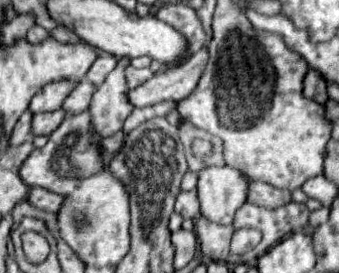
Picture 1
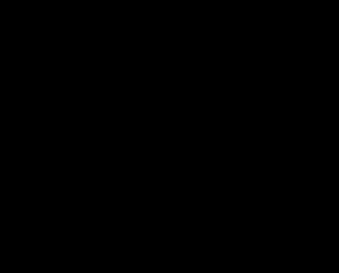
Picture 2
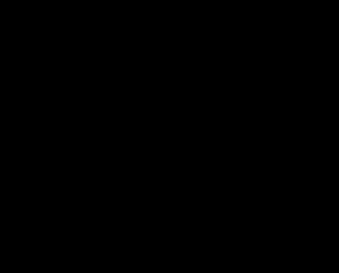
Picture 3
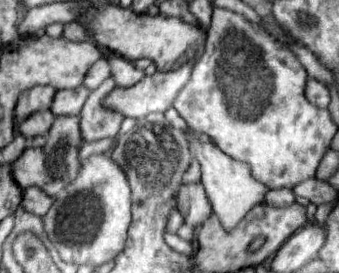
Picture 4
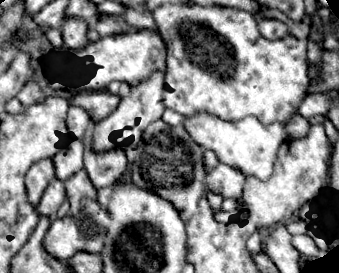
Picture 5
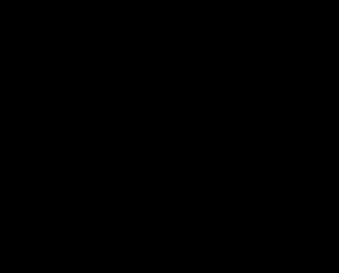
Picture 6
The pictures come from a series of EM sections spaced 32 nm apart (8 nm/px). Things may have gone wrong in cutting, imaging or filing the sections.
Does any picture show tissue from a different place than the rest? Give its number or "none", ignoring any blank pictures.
none

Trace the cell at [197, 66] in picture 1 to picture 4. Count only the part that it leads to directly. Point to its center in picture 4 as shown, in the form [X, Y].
[153, 94]

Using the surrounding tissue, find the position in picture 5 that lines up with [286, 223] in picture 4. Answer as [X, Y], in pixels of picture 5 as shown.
[316, 147]

